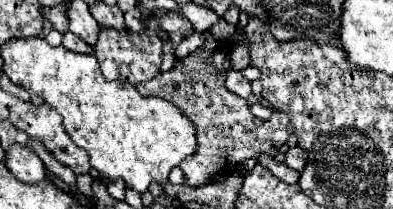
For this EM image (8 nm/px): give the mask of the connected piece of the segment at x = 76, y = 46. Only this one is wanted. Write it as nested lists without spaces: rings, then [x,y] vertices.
[[[67,32],[67,34],[63,36],[63,46],[65,46],[67,50],[71,50],[71,52],[87,54],[87,44],[85,44],[85,40],[81,40],[79,36],[73,36],[71,32]]]

